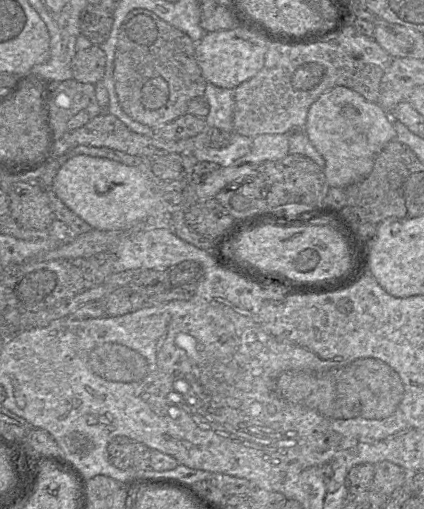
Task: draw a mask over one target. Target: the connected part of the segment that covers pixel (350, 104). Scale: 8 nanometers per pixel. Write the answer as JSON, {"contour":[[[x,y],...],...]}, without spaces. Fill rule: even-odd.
{"contour":[[[344,86],[328,90],[311,105],[303,131],[325,160],[328,186],[344,189],[364,179],[379,151],[396,138],[389,112]]]}

